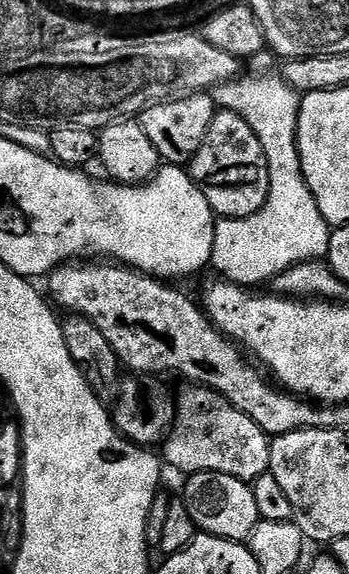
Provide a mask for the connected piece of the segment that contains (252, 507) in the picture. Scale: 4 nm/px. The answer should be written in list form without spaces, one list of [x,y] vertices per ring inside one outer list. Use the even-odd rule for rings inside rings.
[[[192,473],[185,478],[184,500],[188,515],[201,532],[211,533],[225,541],[249,542],[260,520],[256,511],[256,495],[247,482],[223,473]]]

